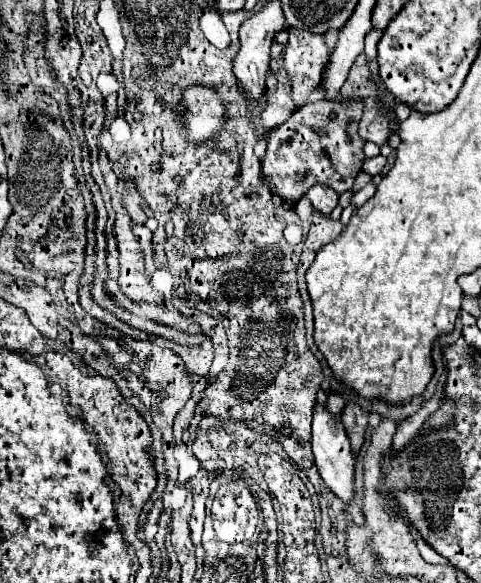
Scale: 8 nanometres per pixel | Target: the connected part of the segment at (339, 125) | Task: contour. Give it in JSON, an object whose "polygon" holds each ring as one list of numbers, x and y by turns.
{"polygon":[[316,101,292,113,288,121,274,127,268,137,268,149,262,159,262,183,272,195,278,195,284,203,298,203,304,193,316,183,326,183,334,191,348,191,362,171,364,153,362,137,358,135,358,123,364,105,356,101,352,107,344,107,336,101]]}

